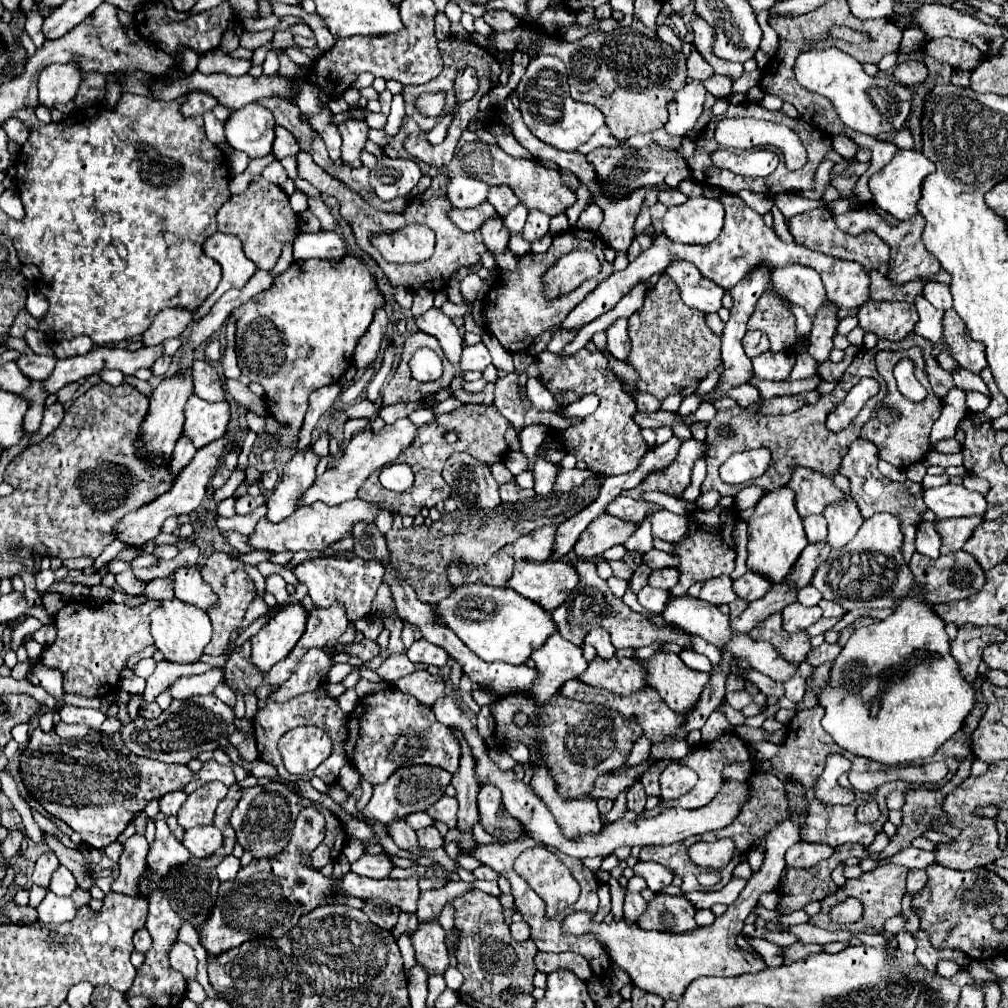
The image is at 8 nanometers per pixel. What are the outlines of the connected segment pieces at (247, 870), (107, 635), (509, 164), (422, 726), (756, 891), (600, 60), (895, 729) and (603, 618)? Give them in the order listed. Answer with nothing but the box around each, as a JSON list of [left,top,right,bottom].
[[198,808,420,954],[42,600,160,698],[418,129,576,216],[344,688,460,786],[564,818,800,1000],[534,18,688,140],[820,584,980,766],[552,560,692,650]]

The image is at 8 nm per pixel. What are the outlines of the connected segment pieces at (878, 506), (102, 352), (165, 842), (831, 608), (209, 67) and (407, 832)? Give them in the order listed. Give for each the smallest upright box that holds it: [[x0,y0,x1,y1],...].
[[840,440,924,564],[44,346,162,394],[148,820,192,882],[818,600,846,618],[197,48,250,76],[390,820,420,850]]

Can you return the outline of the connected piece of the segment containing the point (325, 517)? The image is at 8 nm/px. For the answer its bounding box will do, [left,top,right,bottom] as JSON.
[250,500,384,552]

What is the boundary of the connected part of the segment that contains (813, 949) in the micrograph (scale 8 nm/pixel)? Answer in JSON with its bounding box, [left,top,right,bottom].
[782,942,822,964]

